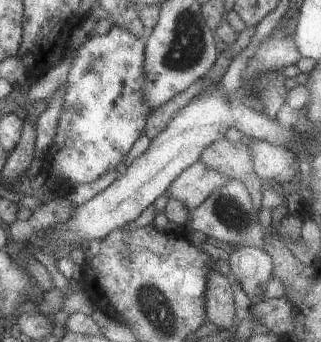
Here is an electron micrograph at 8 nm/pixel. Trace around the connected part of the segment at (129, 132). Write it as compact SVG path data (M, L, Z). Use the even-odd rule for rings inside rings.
M114 26L106 35L95 35L82 43L74 52L76 59L72 62L66 82L66 93L59 115L57 132L52 138L49 152L40 164L49 163L49 172L54 177L56 188L60 185L89 185L97 181L108 171L116 169L120 161L128 155L134 143L145 135L144 127L150 107L144 103L144 51L145 38L136 37L128 29Z

